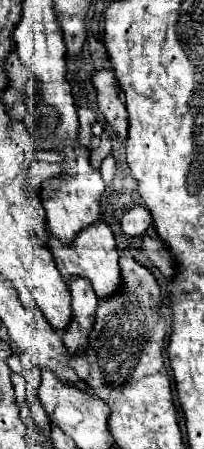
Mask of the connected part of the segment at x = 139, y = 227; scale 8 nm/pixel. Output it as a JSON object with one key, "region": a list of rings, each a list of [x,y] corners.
{"region":[[[134,205],[132,209],[128,209],[122,219],[120,219],[120,227],[126,235],[138,237],[144,235],[144,231],[152,225],[152,217],[150,211],[144,205]]]}

